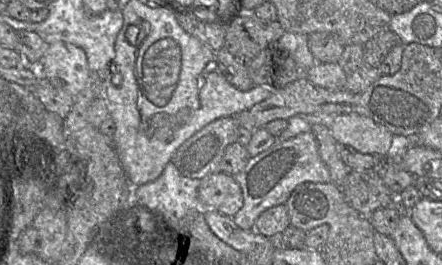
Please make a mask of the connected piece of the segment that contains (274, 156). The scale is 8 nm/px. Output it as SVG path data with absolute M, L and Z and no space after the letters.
M311 131L275 143L266 151L251 157L245 168L234 176L243 194L243 206L232 217L245 231L253 231L256 220L265 210L285 204L294 189L303 183L329 183L330 173L322 161L317 141Z

